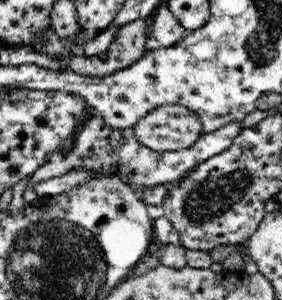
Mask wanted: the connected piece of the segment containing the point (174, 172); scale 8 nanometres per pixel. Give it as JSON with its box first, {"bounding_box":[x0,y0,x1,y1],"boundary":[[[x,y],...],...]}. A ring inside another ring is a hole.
{"bounding_box":[27,115,242,196],"boundary":[[[100,115],[92,116],[76,132],[72,148],[66,154],[50,160],[40,166],[36,172],[33,172],[27,182],[27,188],[32,189],[36,184],[40,184],[42,180],[62,176],[66,174],[66,171],[80,167],[80,169],[116,174],[126,184],[130,185],[139,196],[144,196],[143,190],[146,187],[182,179],[198,163],[224,152],[233,143],[234,138],[240,134],[241,130],[242,122],[234,120],[231,124],[215,132],[201,134],[200,138],[191,147],[173,151],[172,154],[160,154],[158,151],[138,143],[138,139],[134,137],[134,128],[114,131],[106,125]]]}

